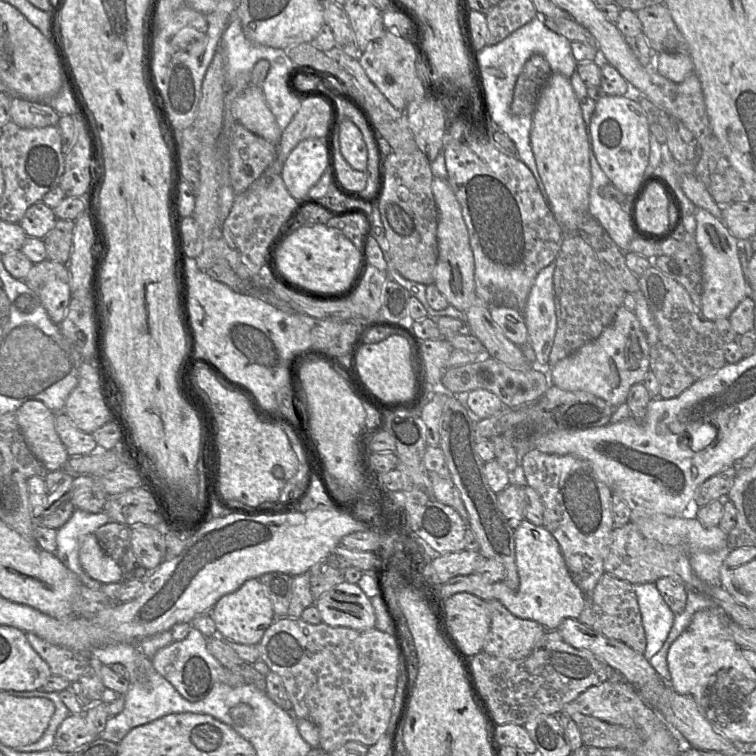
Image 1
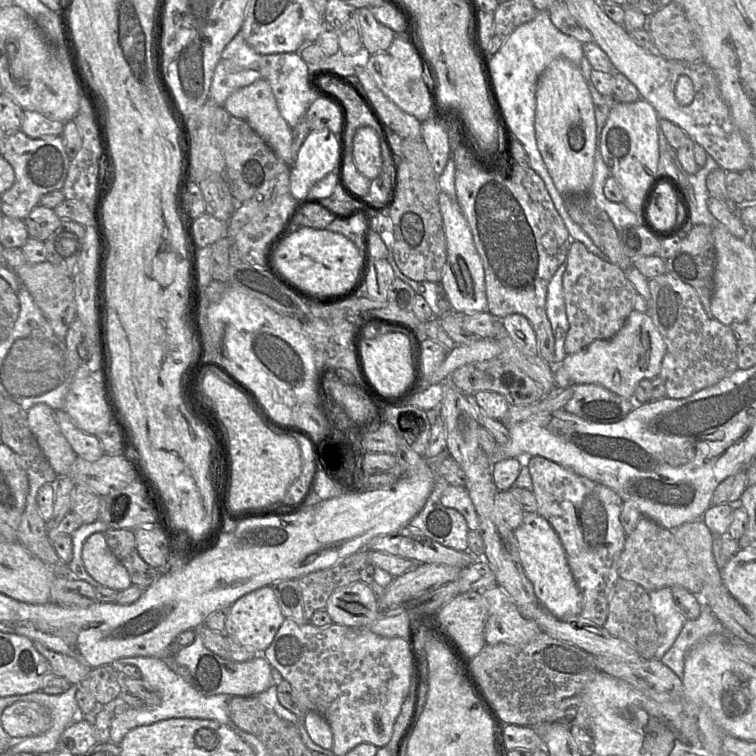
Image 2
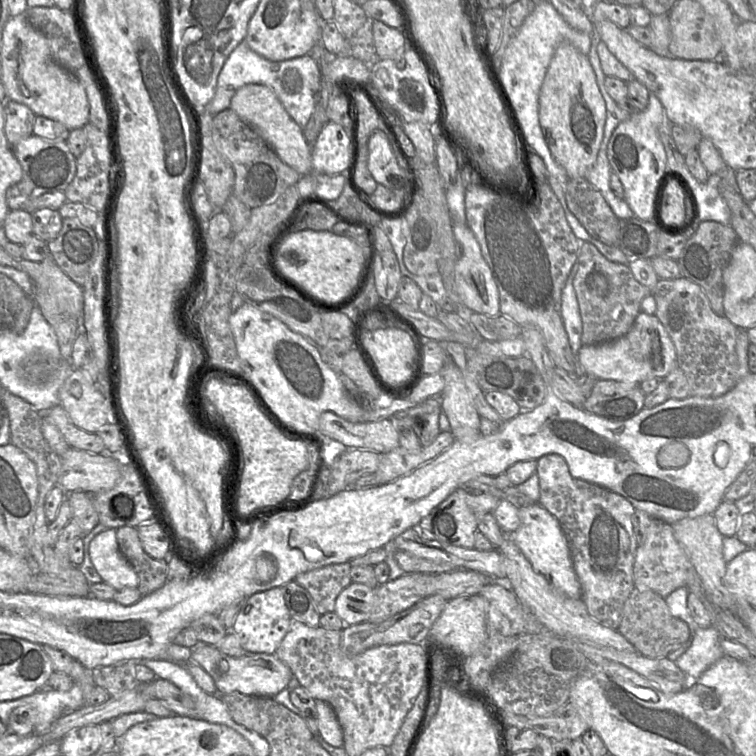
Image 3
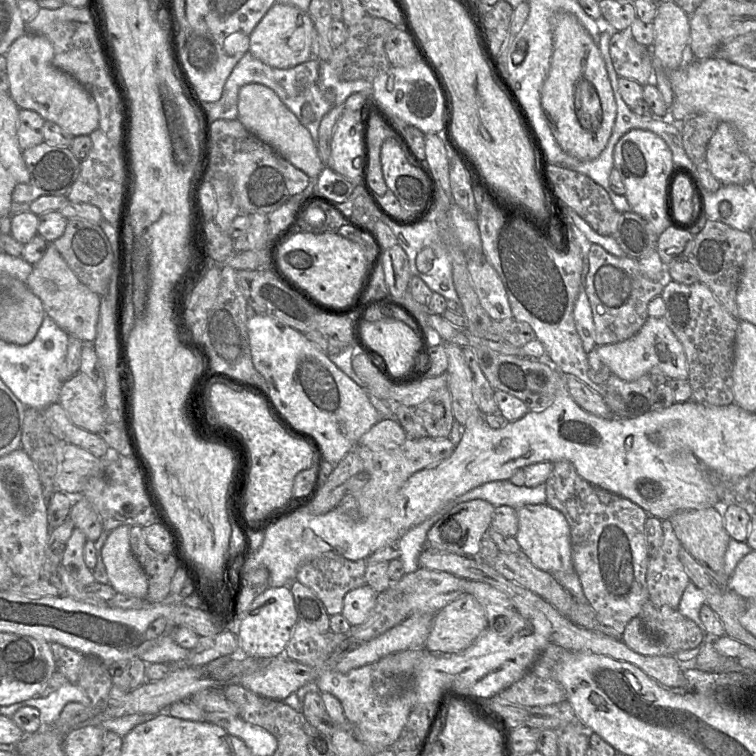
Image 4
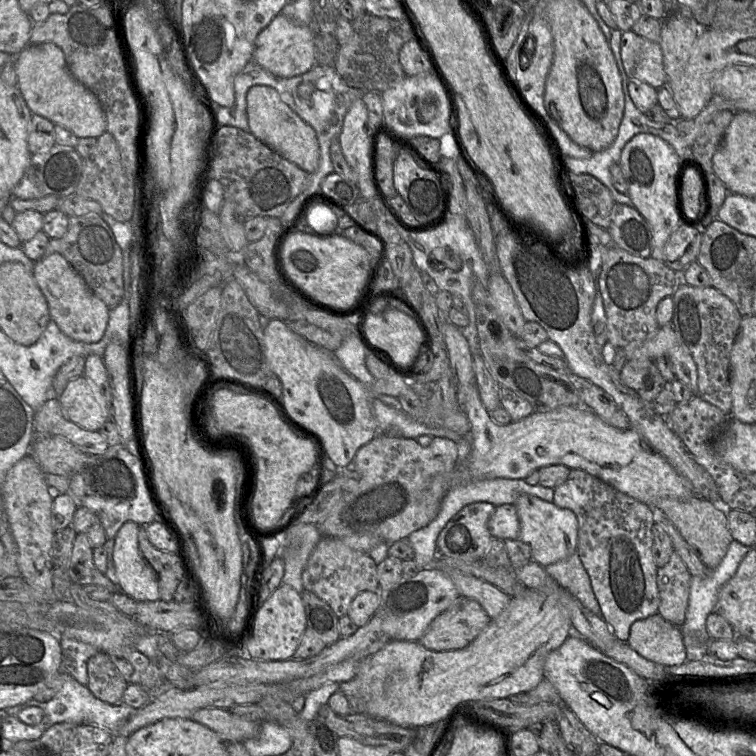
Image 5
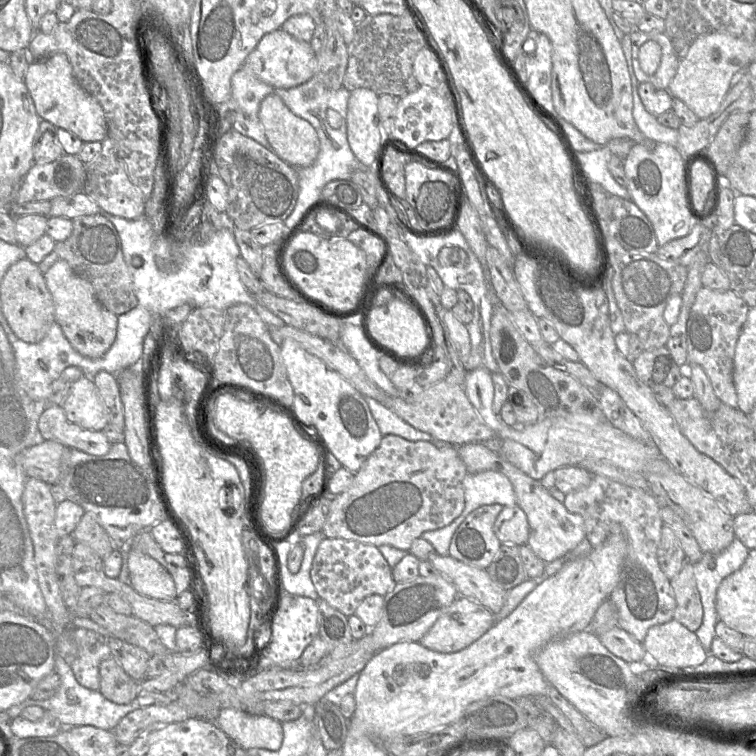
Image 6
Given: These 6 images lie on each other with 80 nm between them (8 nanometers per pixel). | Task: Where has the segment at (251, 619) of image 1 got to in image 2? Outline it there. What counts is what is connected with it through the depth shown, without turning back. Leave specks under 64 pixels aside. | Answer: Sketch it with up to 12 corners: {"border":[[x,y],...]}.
{"border":[[266,586],[229,607],[224,634],[261,654],[284,620]]}

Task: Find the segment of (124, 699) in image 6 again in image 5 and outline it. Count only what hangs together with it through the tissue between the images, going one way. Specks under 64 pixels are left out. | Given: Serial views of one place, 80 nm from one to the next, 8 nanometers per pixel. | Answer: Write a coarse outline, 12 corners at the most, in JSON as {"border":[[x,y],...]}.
{"border":[[106,652],[87,662],[88,689],[121,704],[129,685]]}

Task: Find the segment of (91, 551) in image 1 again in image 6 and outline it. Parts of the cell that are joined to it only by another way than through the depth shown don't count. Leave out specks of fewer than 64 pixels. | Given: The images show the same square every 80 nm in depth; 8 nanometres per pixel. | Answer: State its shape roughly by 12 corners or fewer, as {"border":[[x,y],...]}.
{"border":[[139,550],[124,551],[129,582],[137,592],[176,600],[174,580]]}

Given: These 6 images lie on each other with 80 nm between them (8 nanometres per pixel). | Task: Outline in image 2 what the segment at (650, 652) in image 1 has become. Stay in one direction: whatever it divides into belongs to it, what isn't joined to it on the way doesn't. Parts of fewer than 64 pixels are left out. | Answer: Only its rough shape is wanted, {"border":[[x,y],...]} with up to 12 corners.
{"border":[[671,588],[649,591],[660,633],[655,659],[673,645],[687,619]]}

